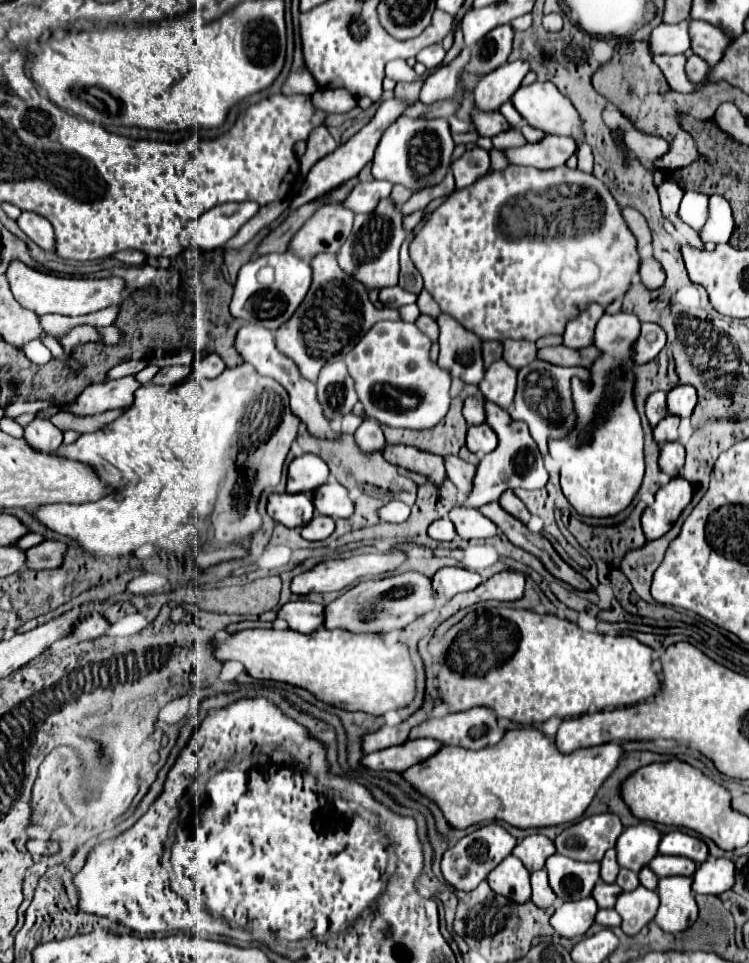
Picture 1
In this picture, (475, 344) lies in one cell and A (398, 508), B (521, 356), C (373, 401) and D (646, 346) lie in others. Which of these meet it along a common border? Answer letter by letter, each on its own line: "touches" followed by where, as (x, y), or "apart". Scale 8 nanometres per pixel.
A: apart
B: apart
C: touches (444, 368)
D: apart

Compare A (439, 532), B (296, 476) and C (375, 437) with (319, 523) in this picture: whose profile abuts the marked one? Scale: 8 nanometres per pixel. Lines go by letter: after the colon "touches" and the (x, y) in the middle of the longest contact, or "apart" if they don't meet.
A: apart
B: apart
C: apart

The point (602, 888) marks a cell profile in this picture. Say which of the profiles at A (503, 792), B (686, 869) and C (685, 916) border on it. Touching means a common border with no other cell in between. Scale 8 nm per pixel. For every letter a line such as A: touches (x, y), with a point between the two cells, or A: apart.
A: apart
B: apart
C: apart

